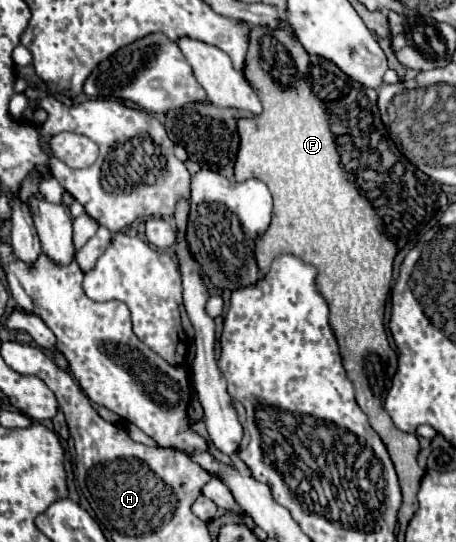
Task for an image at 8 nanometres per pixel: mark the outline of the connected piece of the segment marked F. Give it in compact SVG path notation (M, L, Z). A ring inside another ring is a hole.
M279 22L277 28L253 26L249 32L243 74L257 88L263 112L253 118L239 118L237 122L239 150L235 180L257 178L267 184L273 196L271 224L255 240L259 268L269 268L281 252L293 254L317 268L315 284L329 306L329 324L337 338L347 376L355 386L357 404L381 436L395 464L403 492L397 518L399 524L407 524L417 508L417 490L423 478L423 470L417 464L419 440L415 434L395 428L391 416L383 410L383 400L397 368L397 354L391 350L383 330L383 304L391 288L397 244L383 234L383 218L361 196L351 174L343 168L329 116L307 80L311 56L293 36L285 22Z

